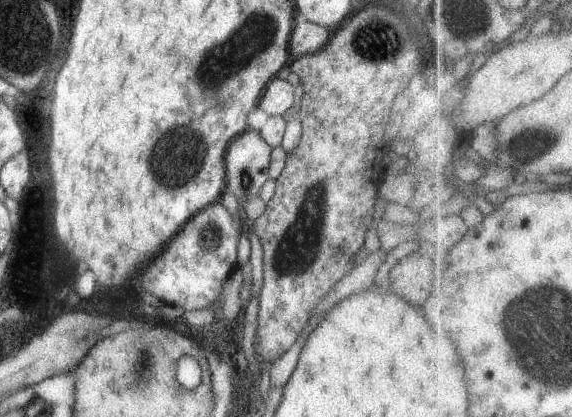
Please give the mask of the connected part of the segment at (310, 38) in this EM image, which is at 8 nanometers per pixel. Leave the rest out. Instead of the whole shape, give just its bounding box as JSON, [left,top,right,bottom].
[289,21,333,57]

